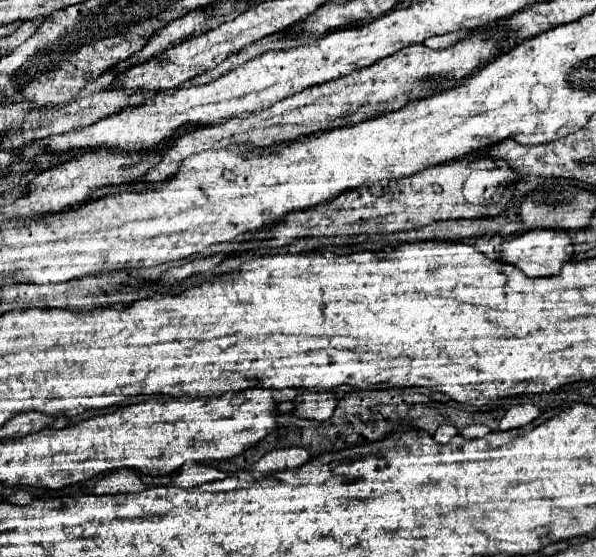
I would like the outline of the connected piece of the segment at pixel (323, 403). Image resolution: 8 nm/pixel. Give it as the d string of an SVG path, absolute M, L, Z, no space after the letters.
M304 391L302 395L296 397L296 413L294 415L326 421L332 417L336 405L338 405L338 397L332 391L320 391L320 393Z

